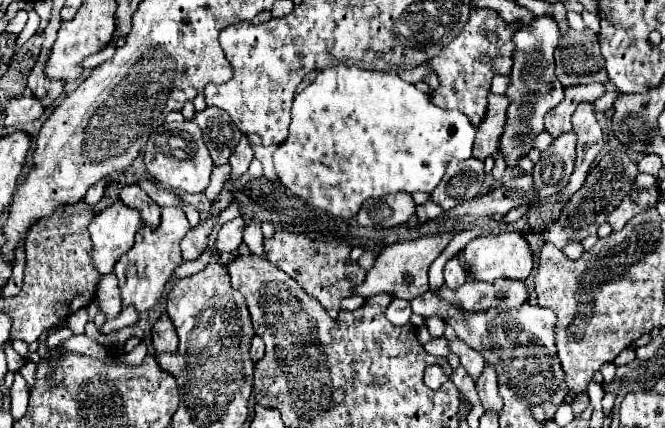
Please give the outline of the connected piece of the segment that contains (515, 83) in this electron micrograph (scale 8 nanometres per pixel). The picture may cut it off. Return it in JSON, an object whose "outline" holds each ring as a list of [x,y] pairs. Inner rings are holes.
{"outline":[[[550,15],[534,17],[528,27],[520,27],[514,33],[514,67],[510,73],[512,85],[506,95],[512,105],[508,109],[506,131],[500,139],[500,151],[506,155],[506,165],[514,167],[532,149],[532,139],[544,131],[544,115],[564,99],[564,87],[554,75],[554,49],[560,39],[560,29]]]}

